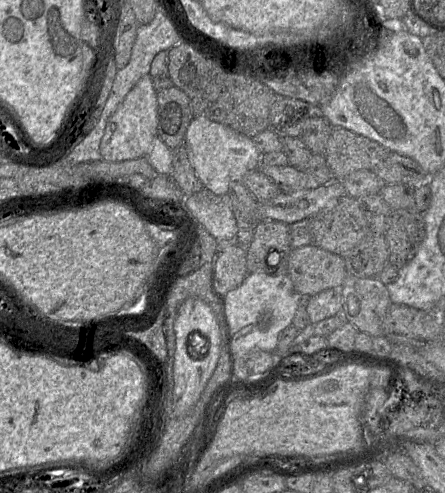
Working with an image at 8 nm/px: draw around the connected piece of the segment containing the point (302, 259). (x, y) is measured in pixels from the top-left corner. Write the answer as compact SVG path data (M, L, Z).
M314 244L292 249L288 262L288 275L295 291L302 298L340 288L347 276L344 258Z

